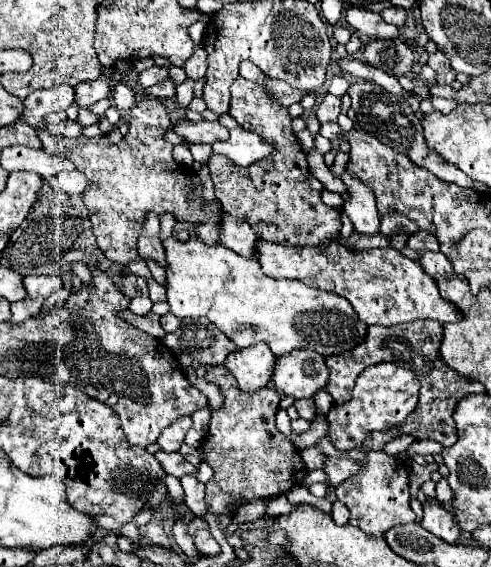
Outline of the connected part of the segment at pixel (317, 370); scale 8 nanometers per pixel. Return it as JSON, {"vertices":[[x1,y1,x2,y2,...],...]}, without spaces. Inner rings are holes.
{"vertices":[[294,350,276,360,274,386,280,394,292,398,312,398,328,382,324,356,312,350]]}

